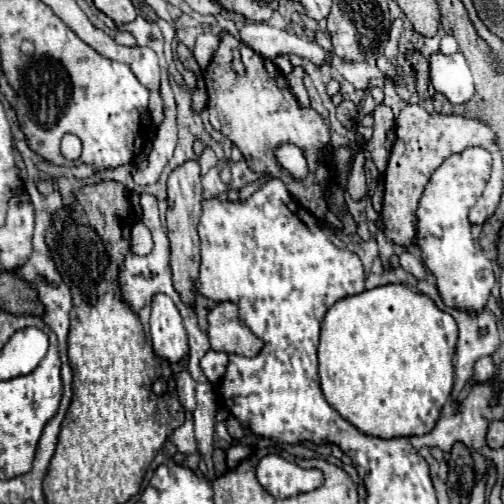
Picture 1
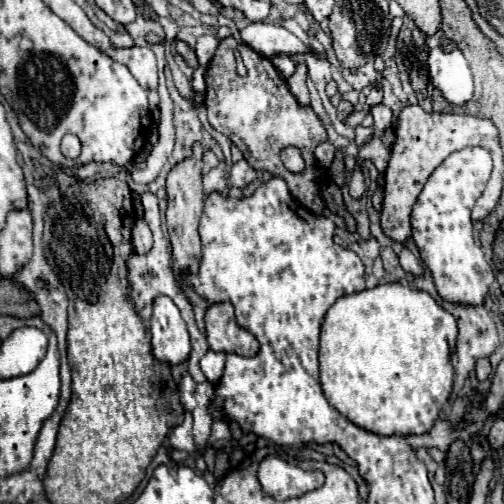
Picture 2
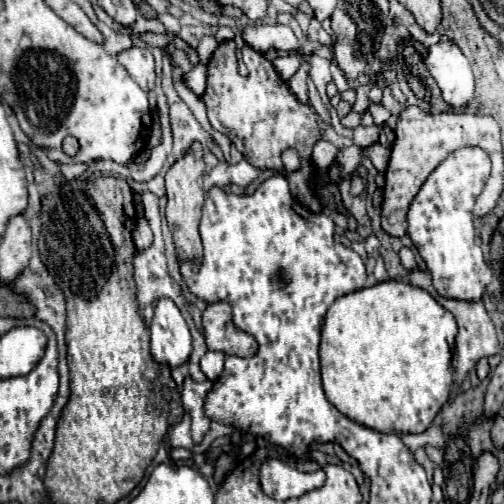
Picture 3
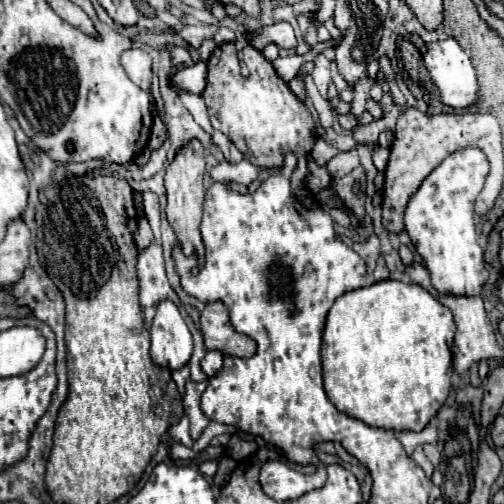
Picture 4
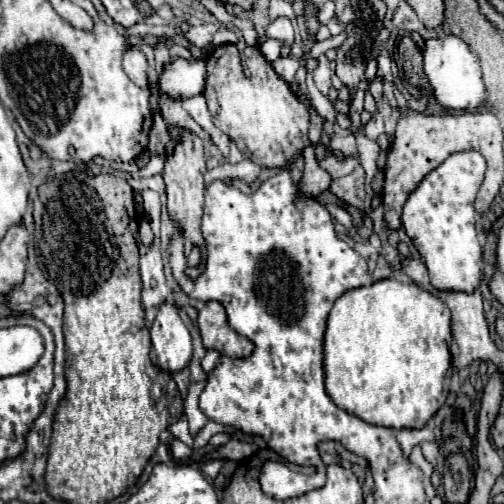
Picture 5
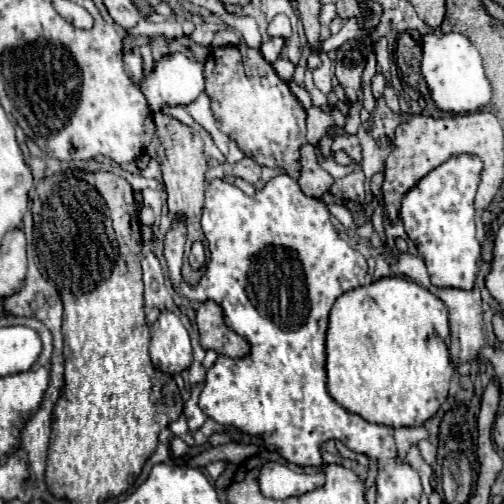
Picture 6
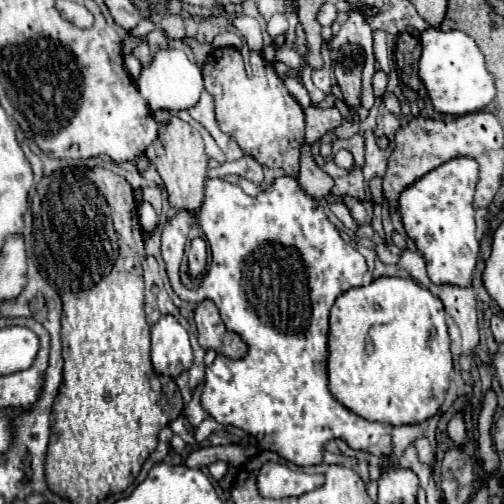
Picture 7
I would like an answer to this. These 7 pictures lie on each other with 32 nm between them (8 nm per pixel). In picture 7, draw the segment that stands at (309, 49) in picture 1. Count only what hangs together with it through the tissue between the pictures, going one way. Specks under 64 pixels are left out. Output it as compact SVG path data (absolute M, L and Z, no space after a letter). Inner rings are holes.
M274 14L270 20L268 20L268 28L266 28L266 32L270 34L270 36L278 36L278 34L284 34L286 32L286 22L282 22L282 20L286 20L286 16L284 14Z

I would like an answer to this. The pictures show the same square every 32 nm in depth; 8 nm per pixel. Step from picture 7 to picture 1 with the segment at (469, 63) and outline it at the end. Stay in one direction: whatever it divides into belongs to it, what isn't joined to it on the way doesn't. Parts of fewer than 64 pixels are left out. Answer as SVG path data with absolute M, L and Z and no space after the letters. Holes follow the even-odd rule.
M457 52L430 56L430 82L452 104L466 104L474 94L474 80L466 58Z

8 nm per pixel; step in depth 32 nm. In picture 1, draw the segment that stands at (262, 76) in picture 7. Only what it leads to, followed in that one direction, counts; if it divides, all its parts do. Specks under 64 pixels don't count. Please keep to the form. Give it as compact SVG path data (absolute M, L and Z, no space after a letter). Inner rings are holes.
M224 36L220 40L218 50L214 52L212 62L208 64L204 72L206 92L208 92L208 104L206 110L210 114L210 124L214 130L222 132L226 138L230 138L240 152L244 154L248 166L258 174L270 174L274 178L280 178L290 194L316 218L324 218L324 212L328 210L324 192L330 186L330 180L334 180L332 168L320 160L320 150L330 144L330 132L328 124L322 120L322 116L312 110L298 104L298 100L292 96L288 82L284 74L272 64L272 60L264 60L260 54L256 54L246 44L238 44L238 50L242 54L242 62L246 66L246 74L240 76L232 68L232 48L230 48L230 36ZM280 144L296 144L304 154L308 154L308 176L304 180L296 180L290 176L288 170L280 166L276 160L276 148Z

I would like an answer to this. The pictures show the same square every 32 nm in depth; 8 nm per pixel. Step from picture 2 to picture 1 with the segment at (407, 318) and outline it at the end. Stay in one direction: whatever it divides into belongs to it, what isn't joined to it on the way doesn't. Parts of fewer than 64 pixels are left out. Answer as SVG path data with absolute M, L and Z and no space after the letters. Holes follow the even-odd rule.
M386 284L340 298L324 316L320 332L318 360L324 398L364 434L378 438L428 434L452 392L452 354L456 340L458 328L454 318L440 310L430 296L412 292L404 284Z

